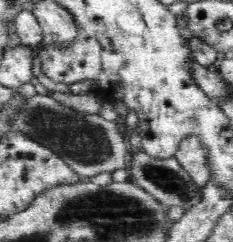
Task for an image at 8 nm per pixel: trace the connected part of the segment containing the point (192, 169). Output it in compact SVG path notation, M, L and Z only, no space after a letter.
M200 136L185 137L180 142L175 157L198 186L204 187L207 184L210 179L211 169L208 163L208 154L206 154Z

